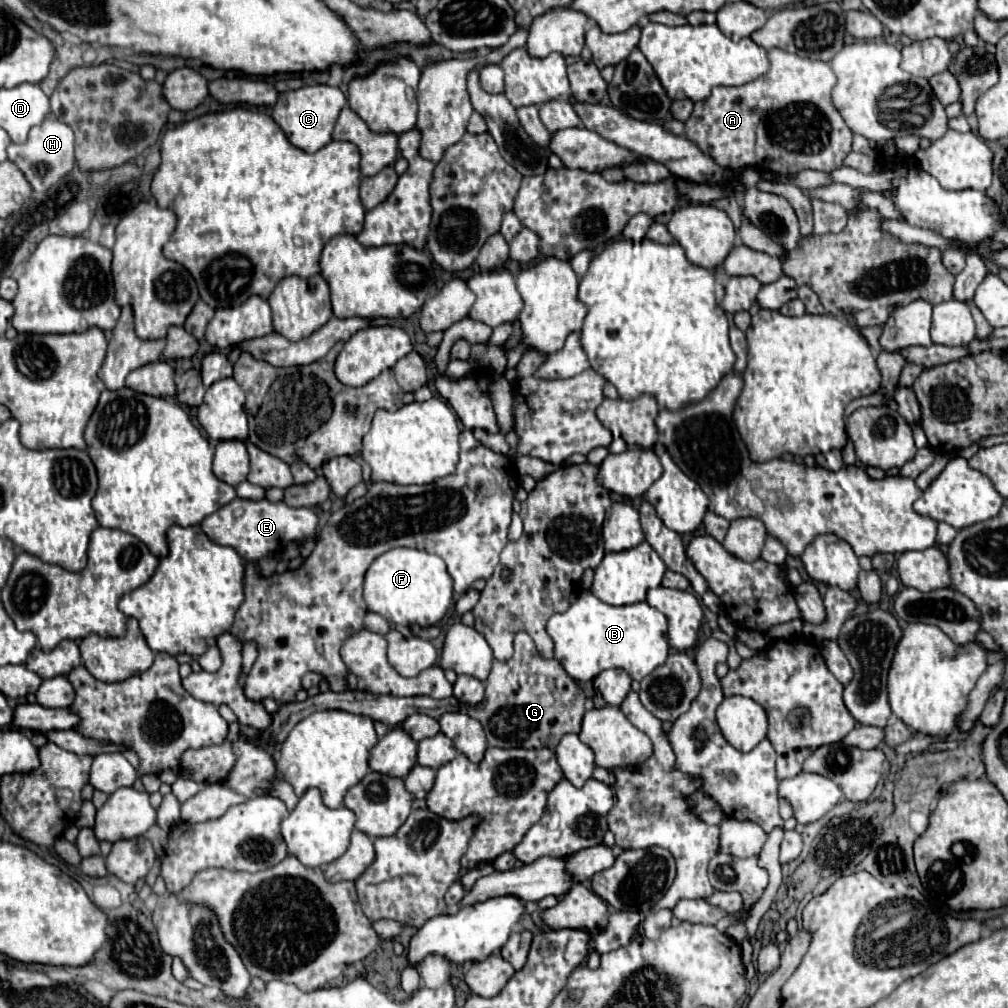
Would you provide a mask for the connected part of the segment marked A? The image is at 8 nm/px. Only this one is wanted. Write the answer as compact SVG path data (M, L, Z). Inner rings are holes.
M781 48L769 50L771 70L761 78L743 86L717 86L711 96L695 102L695 110L685 122L685 138L701 148L703 154L711 156L723 168L753 166L761 172L791 174L805 168L831 172L843 166L845 156L851 152L853 132L843 122L841 114L831 102L831 90L837 82L835 72L827 62L807 60Z

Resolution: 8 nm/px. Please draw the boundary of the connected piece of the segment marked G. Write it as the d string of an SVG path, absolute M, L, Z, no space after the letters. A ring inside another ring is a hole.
M527 632L515 636L513 648L515 652L509 660L493 660L491 674L485 680L485 698L475 706L467 706L465 712L483 724L489 746L557 748L565 734L577 734L581 730L585 694L557 660L543 660L539 656Z

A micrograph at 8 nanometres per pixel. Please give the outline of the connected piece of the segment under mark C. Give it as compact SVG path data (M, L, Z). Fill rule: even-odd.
M313 84L303 86L299 90L289 90L279 94L277 104L273 106L273 120L281 126L289 142L305 152L317 152L327 146L333 138L333 126L337 122L339 112L347 106L347 96L333 86L327 84Z

